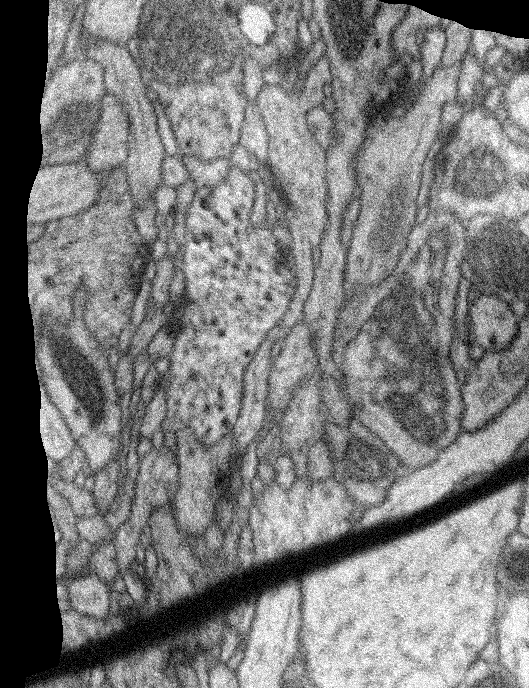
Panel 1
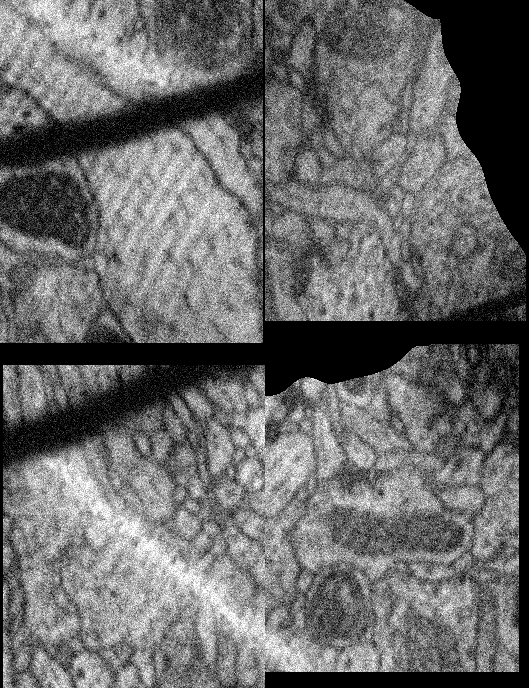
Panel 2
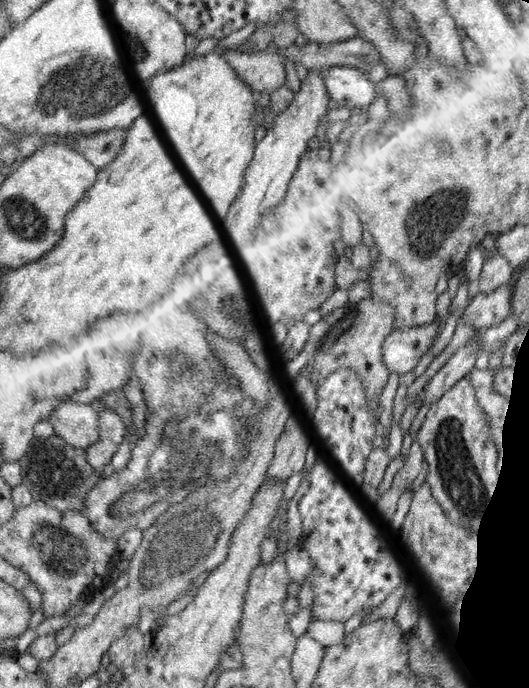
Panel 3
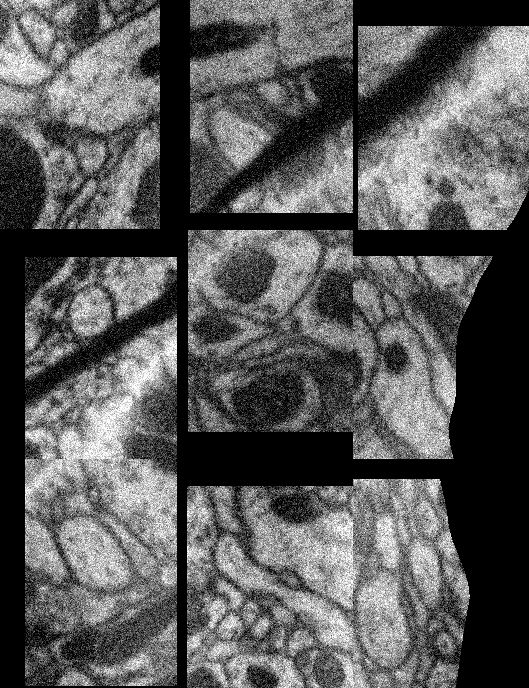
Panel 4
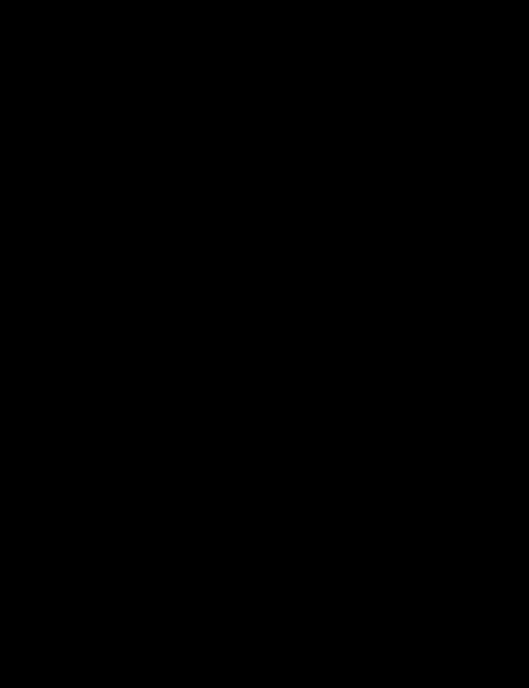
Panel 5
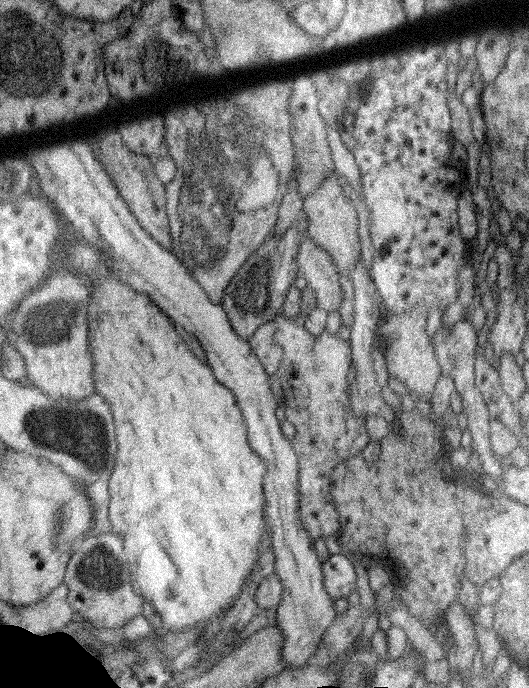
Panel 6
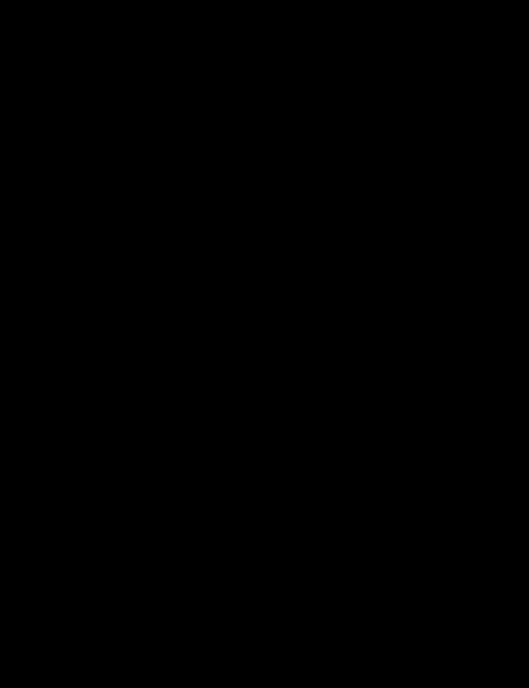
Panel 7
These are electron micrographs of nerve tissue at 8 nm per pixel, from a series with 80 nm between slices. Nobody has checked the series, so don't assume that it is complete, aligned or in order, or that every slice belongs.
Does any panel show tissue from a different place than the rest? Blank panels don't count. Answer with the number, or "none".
4

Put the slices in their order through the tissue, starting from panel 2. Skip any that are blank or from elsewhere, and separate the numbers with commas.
2, 6, 1, 3

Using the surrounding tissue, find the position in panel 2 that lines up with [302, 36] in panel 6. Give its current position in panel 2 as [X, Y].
[456, 492]

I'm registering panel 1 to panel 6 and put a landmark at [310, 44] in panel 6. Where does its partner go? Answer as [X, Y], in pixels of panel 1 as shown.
[338, 166]

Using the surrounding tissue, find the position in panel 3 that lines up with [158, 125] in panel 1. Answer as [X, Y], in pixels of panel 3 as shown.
[420, 654]

